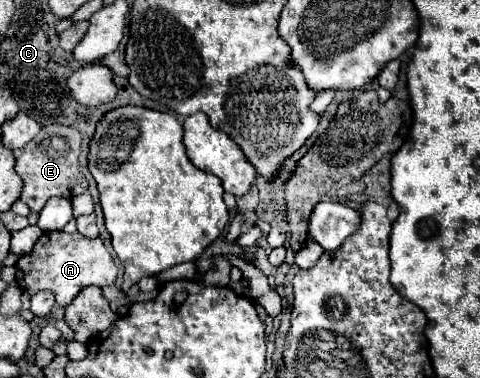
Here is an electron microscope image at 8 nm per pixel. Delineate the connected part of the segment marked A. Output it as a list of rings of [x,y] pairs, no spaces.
[[[45,232],[31,252],[23,254],[17,264],[17,284],[23,292],[29,296],[41,292],[41,290],[51,290],[55,294],[57,306],[67,306],[71,300],[85,288],[85,286],[97,286],[105,288],[115,284],[117,280],[117,266],[107,252],[105,244],[101,238],[85,240],[79,232],[67,234],[67,232]]]

